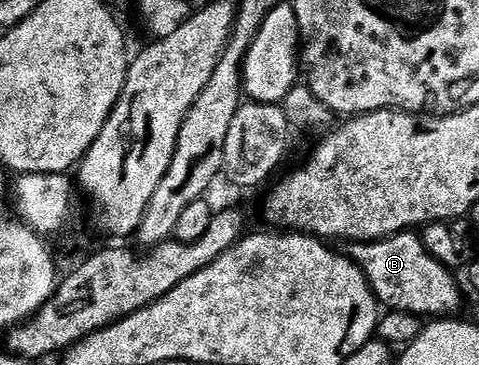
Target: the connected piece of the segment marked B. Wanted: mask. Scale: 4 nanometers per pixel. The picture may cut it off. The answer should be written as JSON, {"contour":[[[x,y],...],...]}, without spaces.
{"contour":[[[413,233],[390,235],[387,239],[379,239],[376,243],[353,243],[347,254],[354,263],[361,266],[371,289],[377,295],[378,304],[395,311],[409,311],[412,315],[422,317],[449,317],[461,307],[461,287],[452,270],[443,266],[435,256],[426,249],[424,242]]]}

